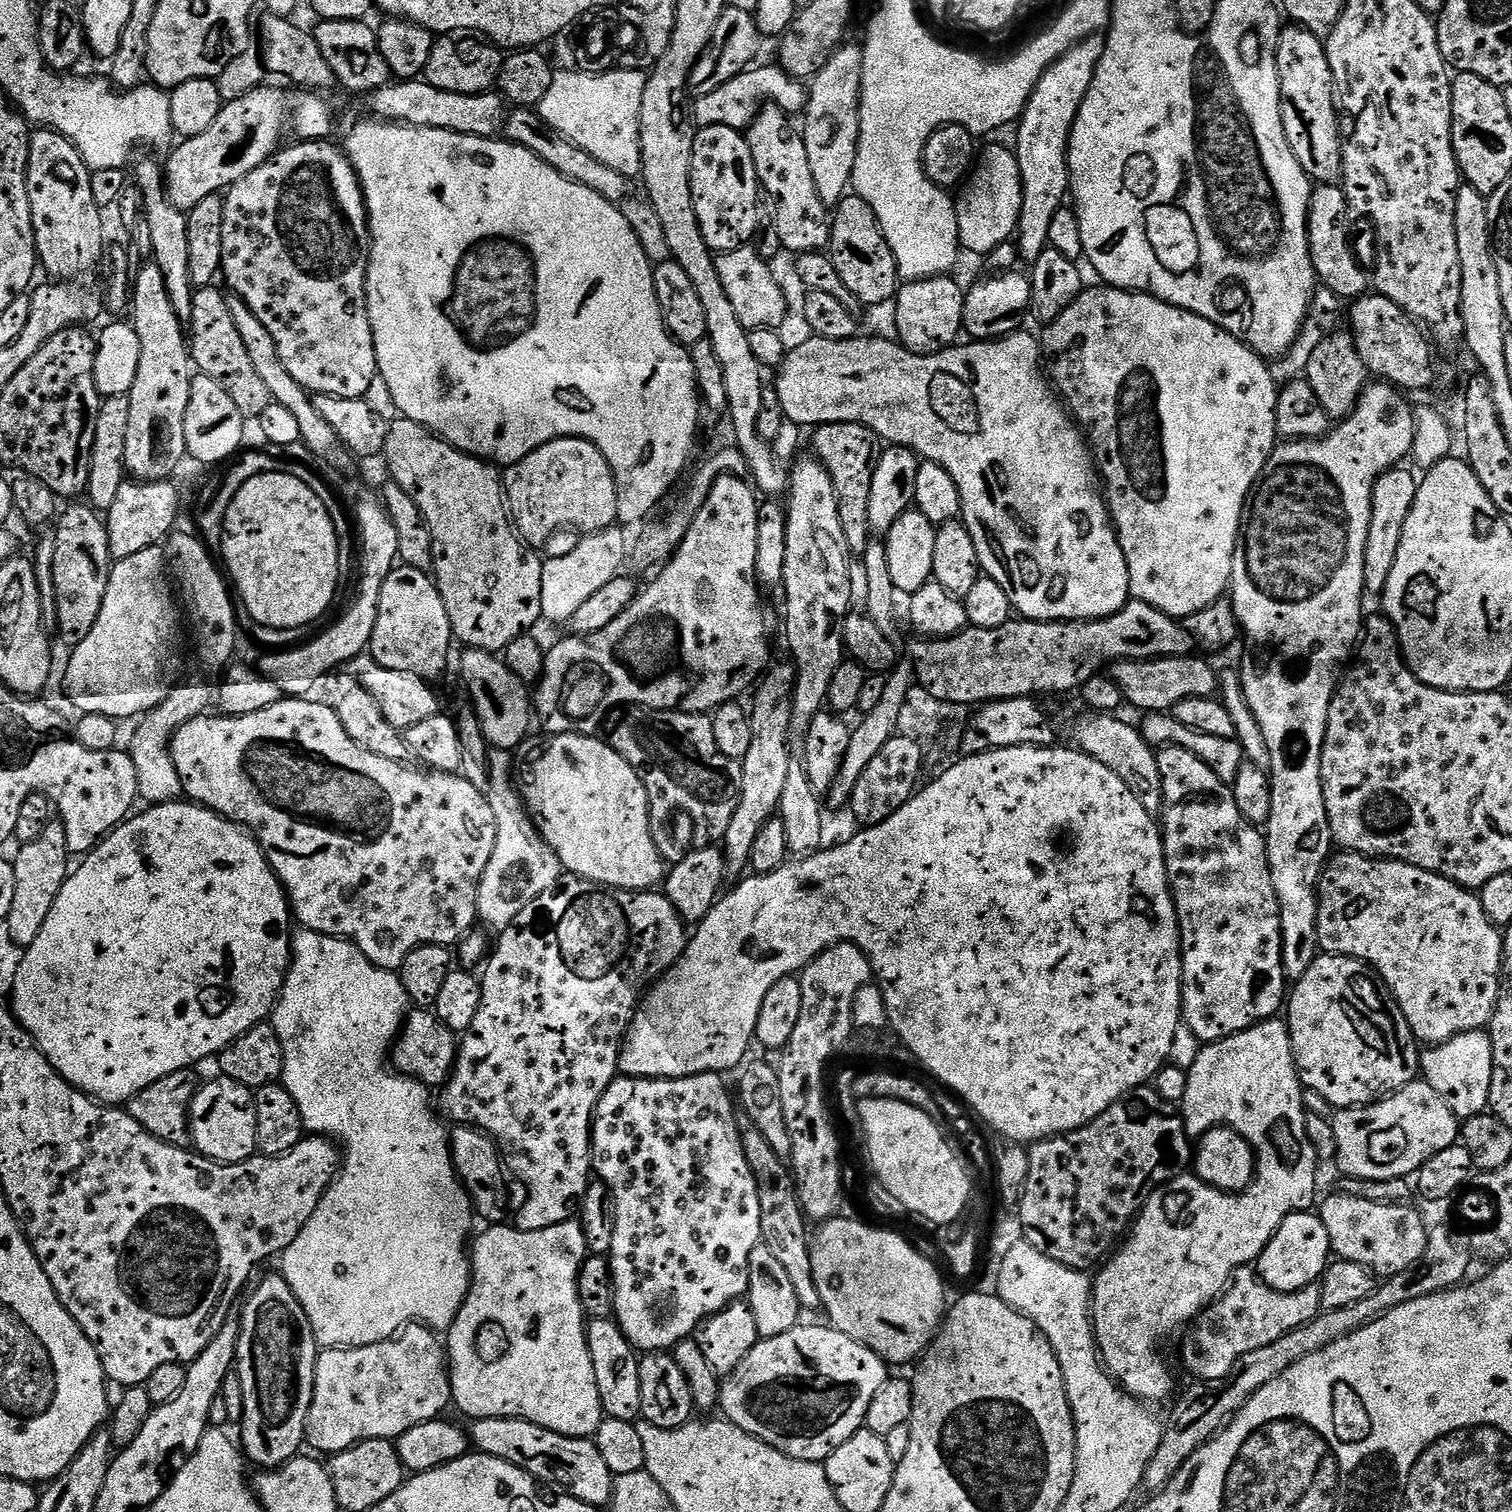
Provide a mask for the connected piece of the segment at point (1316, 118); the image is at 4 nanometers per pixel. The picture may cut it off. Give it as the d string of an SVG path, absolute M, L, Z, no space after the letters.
M1284 26L1280 29L1276 57L1282 126L1286 130L1290 150L1294 150L1294 158L1298 158L1302 170L1306 170L1309 178L1322 184L1334 184L1342 176L1342 124L1338 119L1332 71L1324 45L1325 41L1310 30L1299 26Z

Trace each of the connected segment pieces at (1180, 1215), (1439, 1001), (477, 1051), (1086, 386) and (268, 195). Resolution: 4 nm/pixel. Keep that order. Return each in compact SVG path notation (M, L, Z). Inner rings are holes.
M1280 1018L1264 1020L1224 1040L1203 1045L1187 1073L1182 1101L1184 1131L1189 1137L1199 1138L1217 1126L1232 1128L1253 1148L1256 1173L1252 1184L1235 1194L1201 1182L1163 1184L1145 1202L1143 1212L1136 1217L1115 1255L1095 1273L1090 1315L1101 1361L1108 1375L1125 1392L1145 1402L1164 1400L1172 1392L1172 1376L1160 1357L1160 1340L1174 1335L1183 1324L1191 1325L1209 1304L1216 1303L1238 1269L1260 1259L1262 1250L1287 1216L1309 1211L1317 1203L1318 1161L1314 1146L1310 1146L1310 1134L1306 1134L1308 1112L1303 1106L1304 1088L1296 1073L1287 1023Z
M1341 851L1333 855L1324 866L1324 873L1320 875L1318 895L1318 938L1321 949L1333 956L1353 956L1355 960L1362 960L1369 964L1386 982L1392 996L1398 1002L1406 1022L1412 1028L1417 1041L1421 1045L1431 1046L1441 1044L1454 1038L1460 1032L1478 1032L1487 1029L1492 1023L1492 1011L1496 1009L1498 994L1500 993L1500 967L1504 961L1504 938L1501 929L1493 924L1486 910L1482 906L1479 895L1475 891L1463 888L1453 880L1447 880L1439 872L1427 872L1413 864L1406 864L1402 860L1390 860L1366 856L1358 852Z
M568 874L557 884L550 886L550 890L538 894L538 898L534 898L534 902L530 902L530 906L526 906L526 910L522 910L522 914L518 914L518 918L514 918L514 922L510 922L510 926L503 929L499 936L500 941L497 944L495 941L483 965L485 968L480 982L482 1006L478 1006L478 1014L470 1031L459 1041L452 1075L439 1089L441 1092L440 1096L438 1092L438 1112L441 1117L449 1121L452 1119L453 1125L478 1128L492 1137L492 1141L500 1147L505 1169L511 1175L513 1172L528 1191L528 1197L525 1198L516 1220L514 1216L514 1227L523 1232L546 1230L546 1226L558 1226L577 1215L580 1201L583 1200L593 1175L592 1116L602 1094L606 1094L610 1082L618 1075L620 1049L624 1047L628 1025L636 1015L637 1007L649 985L659 980L679 962L681 954L688 947L690 932L678 910L674 910L667 896L659 891L628 892L624 888L610 888L606 884L595 884L593 880L584 880L580 876Z
M1111 286L1099 287L1089 287L1081 292L1080 297L1053 324L1043 329L1042 352L1046 357L1046 372L1069 413L1086 433L1103 487L1106 489L1110 519L1116 525L1116 536L1120 539L1122 554L1126 558L1131 599L1146 602L1168 616L1187 618L1190 614L1198 614L1198 610L1206 610L1206 606L1221 599L1229 591L1232 583L1232 555L1240 533L1244 503L1258 474L1262 474L1272 449L1278 443L1278 384L1272 379L1272 370L1265 357L1259 356L1247 344L1222 330L1214 322L1193 312L1175 308L1173 304L1167 304L1164 300L1157 300L1156 297L1142 292L1125 292L1123 288Z
M296 142L293 148L281 147L279 151L268 157L268 160L246 178L242 178L224 196L224 213L222 214L222 262L220 270L222 280L229 284L231 295L242 298L254 315L262 321L262 326L270 330L274 338L274 346L278 346L278 358L282 358L282 366L290 370L294 382L298 382L309 394L316 396L337 396L338 398L354 398L363 400L369 394L372 383L377 383L376 351L374 350L374 334L370 326L370 314L366 302L366 274L368 273L368 208L364 205L364 191L360 188L360 180L352 163L339 147L332 142Z

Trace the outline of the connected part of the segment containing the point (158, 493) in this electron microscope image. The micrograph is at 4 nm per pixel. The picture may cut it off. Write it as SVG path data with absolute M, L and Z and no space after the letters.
M171 479L126 482L119 488L114 506L110 506L106 514L108 545L113 561L163 545L172 535L177 527L176 515L180 512L180 492L172 483Z

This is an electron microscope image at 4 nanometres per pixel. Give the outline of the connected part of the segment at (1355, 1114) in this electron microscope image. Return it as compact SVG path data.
M1420 1078L1374 1104L1339 1109L1331 1122L1340 1172L1345 1177L1374 1180L1411 1177L1438 1150L1457 1143L1462 1127L1450 1106Z

